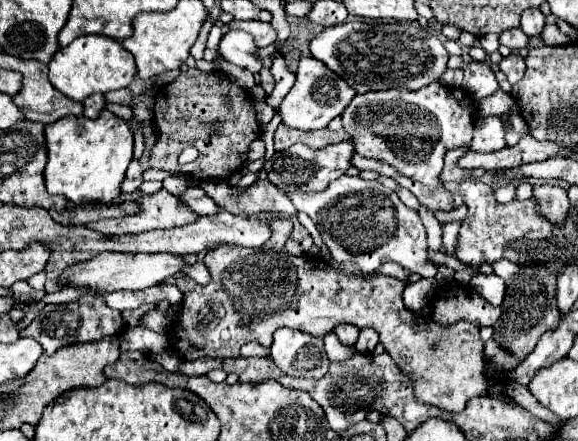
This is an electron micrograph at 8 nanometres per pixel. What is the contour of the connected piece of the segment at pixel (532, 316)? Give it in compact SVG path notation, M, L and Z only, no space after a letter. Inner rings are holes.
M523 265L523 273L513 277L507 283L507 293L503 299L505 313L493 325L493 339L503 341L503 349L511 353L511 357L521 363L535 347L539 337L551 327L559 327L559 311L555 307L555 291L557 291L557 273L549 273L545 267L527 267Z

